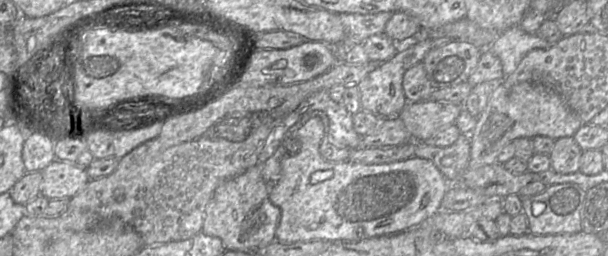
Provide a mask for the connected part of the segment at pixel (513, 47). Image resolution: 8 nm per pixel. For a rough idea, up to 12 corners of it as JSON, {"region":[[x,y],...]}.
{"region":[[518,24],[502,31],[490,48],[504,78],[529,51],[552,44]]}

